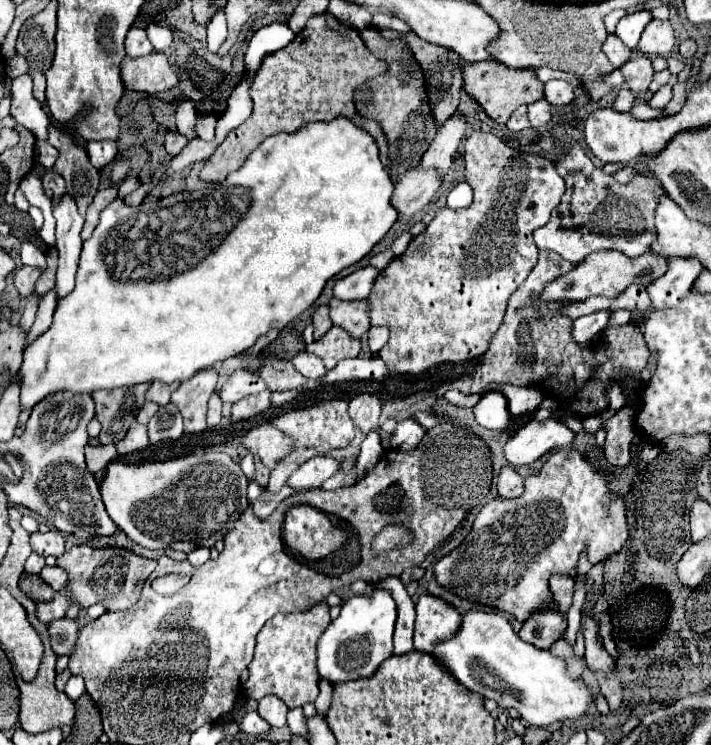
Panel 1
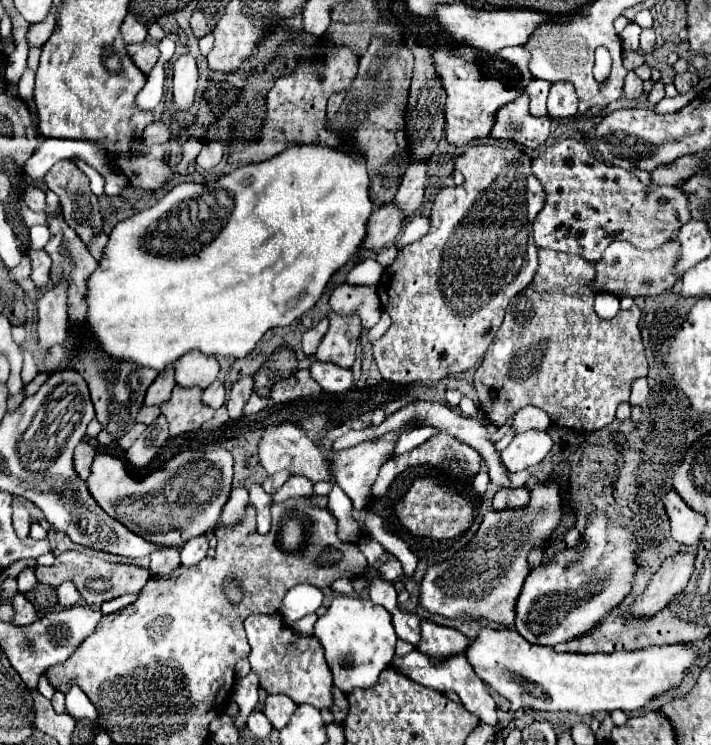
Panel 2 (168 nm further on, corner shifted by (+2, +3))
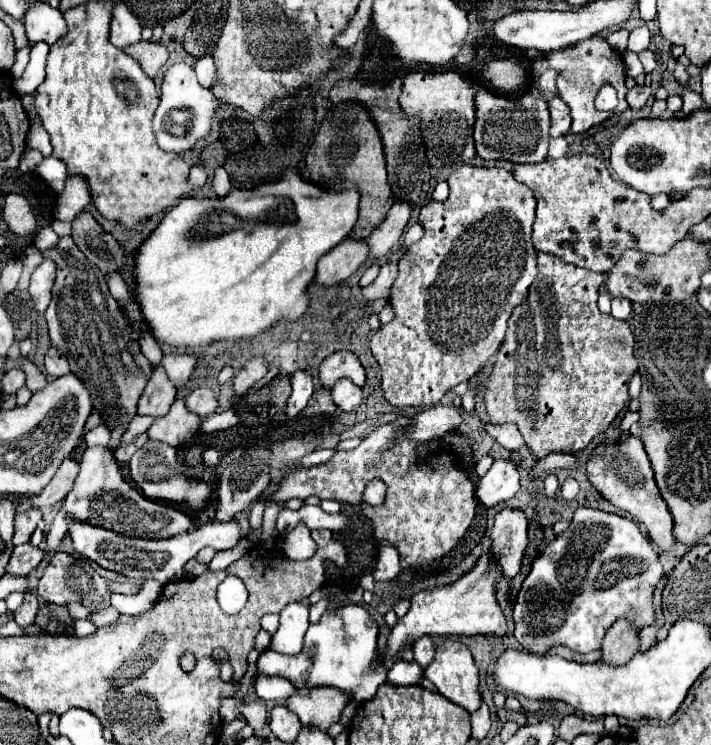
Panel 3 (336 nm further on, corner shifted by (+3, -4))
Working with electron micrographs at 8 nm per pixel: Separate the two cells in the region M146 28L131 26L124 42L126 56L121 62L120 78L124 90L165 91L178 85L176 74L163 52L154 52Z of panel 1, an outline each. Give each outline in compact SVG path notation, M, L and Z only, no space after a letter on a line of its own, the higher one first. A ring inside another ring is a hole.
M131 26L124 42L126 56L128 58L138 59L152 55L154 47L147 38L146 28Z
M153 52L138 59L124 56L120 66L124 90L165 91L174 88L180 81L163 52Z

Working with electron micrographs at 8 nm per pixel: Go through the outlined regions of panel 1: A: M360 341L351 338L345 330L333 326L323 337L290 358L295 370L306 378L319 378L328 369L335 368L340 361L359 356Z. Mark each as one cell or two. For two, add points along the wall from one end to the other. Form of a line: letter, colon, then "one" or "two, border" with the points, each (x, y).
A: two, border (305, 350), (312, 352), (327, 370)

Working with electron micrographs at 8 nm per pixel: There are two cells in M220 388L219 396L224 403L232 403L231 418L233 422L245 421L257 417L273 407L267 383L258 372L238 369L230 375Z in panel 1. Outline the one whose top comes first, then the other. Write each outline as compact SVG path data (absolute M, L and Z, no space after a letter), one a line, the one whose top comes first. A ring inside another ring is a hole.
M246 369L236 370L224 382L219 393L224 403L235 404L247 396L259 395L259 393L268 390L267 383L258 375L258 372Z
M265 390L259 395L247 396L233 404L230 410L233 422L245 421L269 411L273 407L271 394L271 390Z

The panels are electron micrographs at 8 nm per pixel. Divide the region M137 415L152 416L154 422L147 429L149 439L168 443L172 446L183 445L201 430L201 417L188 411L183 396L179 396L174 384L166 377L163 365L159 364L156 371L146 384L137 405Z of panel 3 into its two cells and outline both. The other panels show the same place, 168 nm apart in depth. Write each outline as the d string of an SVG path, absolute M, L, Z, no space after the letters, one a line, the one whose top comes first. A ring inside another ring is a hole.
M159 364L138 400L137 415L162 417L178 397L177 389L166 377L163 365Z
M183 396L174 400L168 413L155 417L147 429L149 439L168 443L172 446L183 445L201 430L201 417L188 411Z

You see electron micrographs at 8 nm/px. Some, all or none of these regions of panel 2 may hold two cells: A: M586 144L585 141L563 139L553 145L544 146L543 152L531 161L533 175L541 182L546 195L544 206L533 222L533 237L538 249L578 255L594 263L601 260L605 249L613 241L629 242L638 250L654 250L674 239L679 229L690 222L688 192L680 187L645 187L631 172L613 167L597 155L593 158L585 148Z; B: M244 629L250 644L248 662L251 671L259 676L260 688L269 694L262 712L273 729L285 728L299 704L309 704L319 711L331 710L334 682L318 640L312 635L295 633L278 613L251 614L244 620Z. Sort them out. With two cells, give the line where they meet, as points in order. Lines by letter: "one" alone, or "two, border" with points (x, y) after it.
A: one
B: two, border (269, 695), (271, 693), (288, 695), (298, 704)

